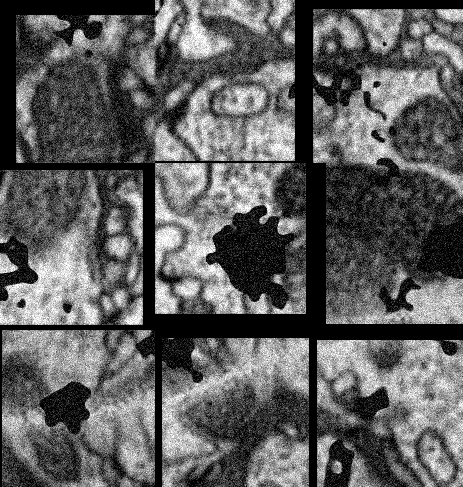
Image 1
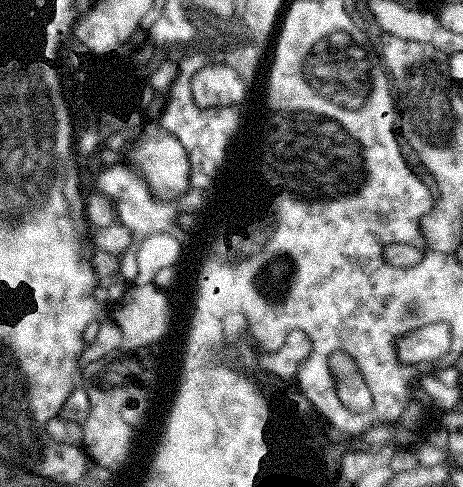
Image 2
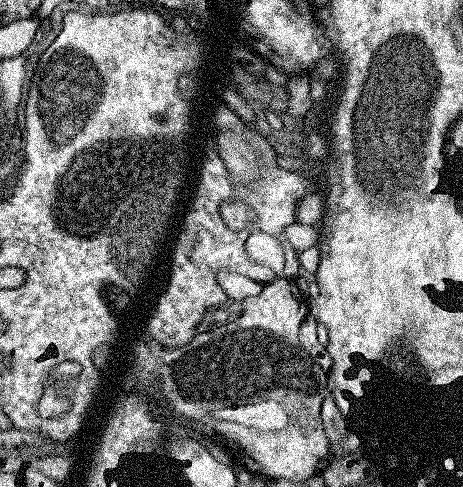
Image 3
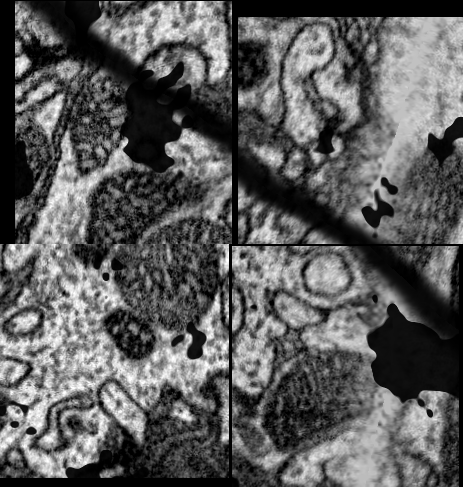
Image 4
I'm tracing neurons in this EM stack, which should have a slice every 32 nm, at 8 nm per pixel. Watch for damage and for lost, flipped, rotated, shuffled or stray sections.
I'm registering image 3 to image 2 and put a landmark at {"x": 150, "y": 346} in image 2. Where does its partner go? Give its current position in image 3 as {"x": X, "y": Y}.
{"x": 272, "y": 341}

